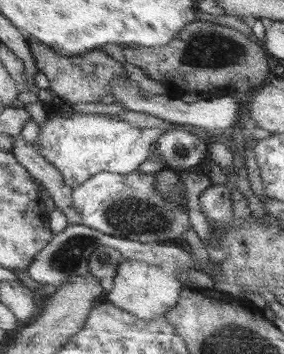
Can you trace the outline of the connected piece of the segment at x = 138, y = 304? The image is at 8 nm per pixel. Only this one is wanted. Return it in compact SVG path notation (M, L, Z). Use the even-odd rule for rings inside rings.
M136 260L120 262L113 283L113 289L108 295L106 294L107 301L142 321L150 321L166 315L167 311L177 304L179 293L185 287L180 280L175 279L174 274L167 267L148 265L144 261Z

